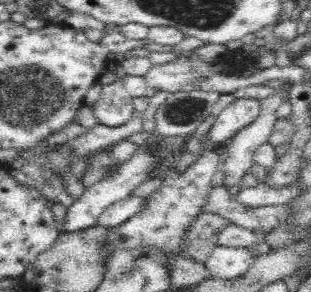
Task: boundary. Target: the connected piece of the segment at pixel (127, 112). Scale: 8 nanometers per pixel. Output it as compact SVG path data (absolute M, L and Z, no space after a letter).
M117 79L103 86L99 100L93 105L93 112L100 124L118 127L136 115L132 99L123 86L123 80Z

